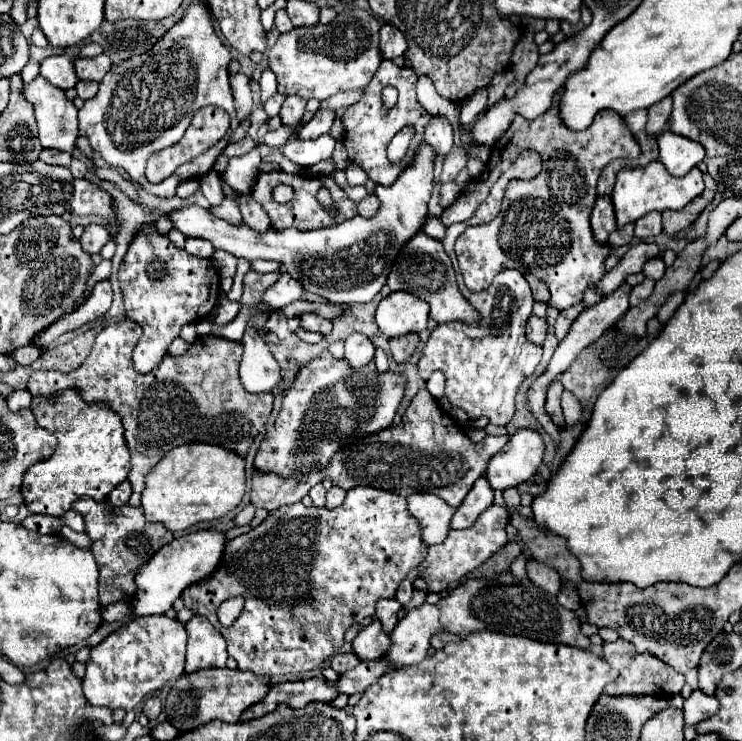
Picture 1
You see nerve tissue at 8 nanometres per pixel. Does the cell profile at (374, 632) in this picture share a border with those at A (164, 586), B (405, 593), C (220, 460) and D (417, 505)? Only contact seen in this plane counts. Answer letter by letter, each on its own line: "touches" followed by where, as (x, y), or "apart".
A: apart
B: apart
C: apart
D: apart

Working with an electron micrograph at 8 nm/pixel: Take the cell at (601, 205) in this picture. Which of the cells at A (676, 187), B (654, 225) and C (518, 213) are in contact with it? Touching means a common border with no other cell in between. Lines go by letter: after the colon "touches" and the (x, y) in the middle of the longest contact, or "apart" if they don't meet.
A: touches (613, 210)
B: apart
C: touches (591, 225)

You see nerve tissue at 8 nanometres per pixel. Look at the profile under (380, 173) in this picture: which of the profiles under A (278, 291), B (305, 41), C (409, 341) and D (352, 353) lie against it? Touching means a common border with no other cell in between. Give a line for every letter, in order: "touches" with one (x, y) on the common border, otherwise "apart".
A: apart
B: touches (375, 73)
C: apart
D: apart

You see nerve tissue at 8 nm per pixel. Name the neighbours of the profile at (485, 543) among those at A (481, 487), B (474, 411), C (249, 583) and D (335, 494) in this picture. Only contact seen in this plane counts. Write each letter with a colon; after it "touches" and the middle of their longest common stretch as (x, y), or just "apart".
A: touches (475, 521)
B: apart
C: touches (424, 558)
D: apart

